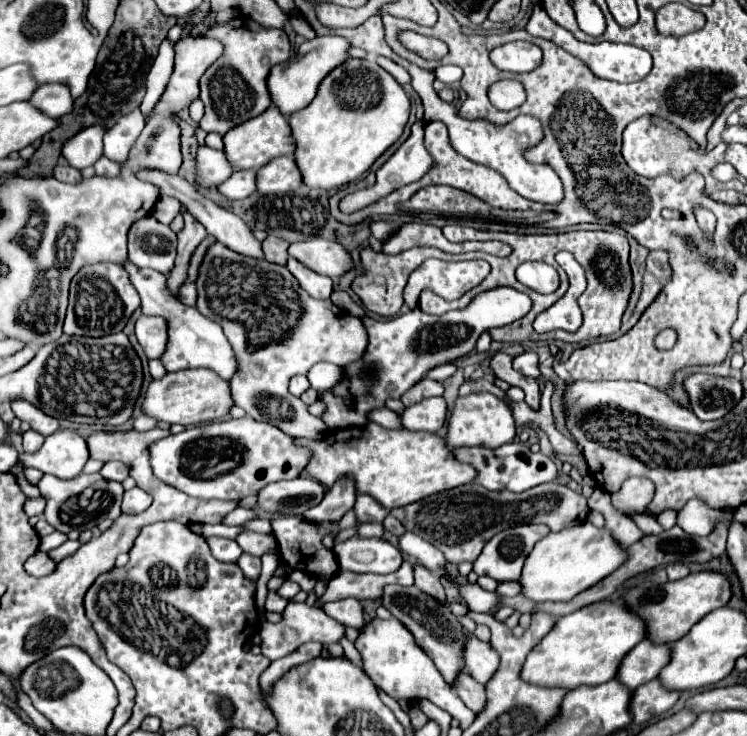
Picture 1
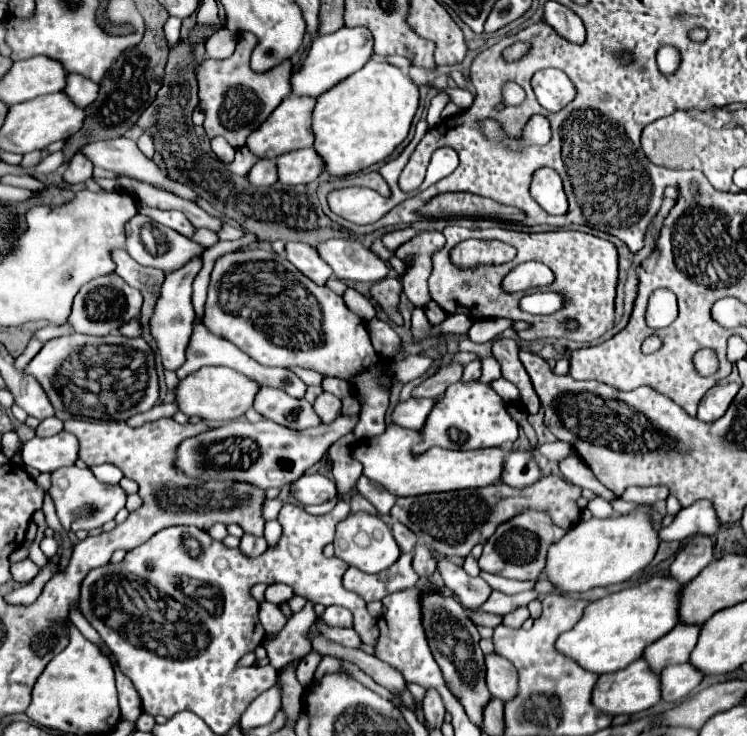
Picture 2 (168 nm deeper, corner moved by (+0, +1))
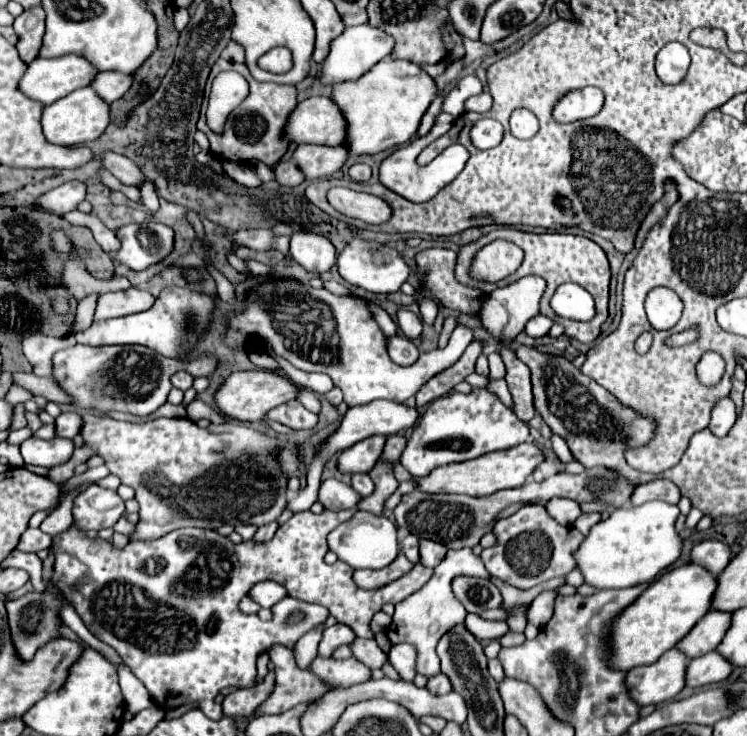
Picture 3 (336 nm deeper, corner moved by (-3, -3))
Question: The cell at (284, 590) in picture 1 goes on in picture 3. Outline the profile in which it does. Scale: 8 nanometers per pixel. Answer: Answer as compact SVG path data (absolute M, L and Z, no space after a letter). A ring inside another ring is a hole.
M261 581L249 591L249 597L257 601L261 607L273 607L283 597L287 597L287 593L285 593L285 587L277 585L275 581Z

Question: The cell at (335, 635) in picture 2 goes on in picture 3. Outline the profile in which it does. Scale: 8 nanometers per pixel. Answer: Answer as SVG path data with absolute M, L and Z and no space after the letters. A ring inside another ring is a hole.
M357 637L349 647L353 651L353 657L357 657L357 661L361 661L363 665L367 665L371 669L379 669L387 659L387 655L379 649L375 639L359 639Z

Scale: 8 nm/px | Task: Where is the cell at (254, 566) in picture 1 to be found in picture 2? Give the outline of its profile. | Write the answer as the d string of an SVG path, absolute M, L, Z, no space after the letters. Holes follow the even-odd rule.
M244 533L242 543L240 543L242 553L246 553L248 557L258 557L260 553L266 551L266 547L268 547L266 539L264 537L254 537L252 533Z

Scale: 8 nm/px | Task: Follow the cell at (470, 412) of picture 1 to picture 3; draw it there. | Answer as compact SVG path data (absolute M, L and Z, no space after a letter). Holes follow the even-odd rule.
M473 387L471 393L451 393L429 403L421 415L419 425L407 441L403 451L403 467L413 477L425 477L439 465L459 463L481 457L491 451L501 451L525 443L529 439L527 423L519 421L517 415L507 409L499 397L487 389Z

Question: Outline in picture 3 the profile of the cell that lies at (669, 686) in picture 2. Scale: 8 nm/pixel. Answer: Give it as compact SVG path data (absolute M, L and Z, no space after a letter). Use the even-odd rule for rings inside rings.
M707 653L697 659L691 659L687 665L687 675L685 675L685 687L697 689L713 683L721 683L729 677L731 673L731 663L725 661L719 653Z

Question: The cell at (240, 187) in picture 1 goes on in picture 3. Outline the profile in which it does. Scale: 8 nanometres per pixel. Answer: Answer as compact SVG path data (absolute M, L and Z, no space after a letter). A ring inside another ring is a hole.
M279 161L273 167L273 173L275 173L275 181L283 187L295 187L295 185L303 183L303 175L293 161Z

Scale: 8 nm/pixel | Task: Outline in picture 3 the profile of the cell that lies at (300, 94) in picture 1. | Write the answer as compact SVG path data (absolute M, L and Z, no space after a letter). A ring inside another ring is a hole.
M357 25L357 27L347 27L339 37L331 41L329 55L323 61L319 81L321 85L335 85L343 81L357 81L367 69L371 69L377 61L387 57L393 49L393 37L383 33L381 29L369 27L369 25Z

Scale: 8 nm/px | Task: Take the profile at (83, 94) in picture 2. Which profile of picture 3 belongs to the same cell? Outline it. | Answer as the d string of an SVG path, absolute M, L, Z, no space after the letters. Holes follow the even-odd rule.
M107 71L107 73L97 73L97 77L91 81L91 89L95 89L95 93L105 101L105 103L113 103L119 97L123 97L123 93L131 87L131 75L123 75L123 73L115 73L115 71Z

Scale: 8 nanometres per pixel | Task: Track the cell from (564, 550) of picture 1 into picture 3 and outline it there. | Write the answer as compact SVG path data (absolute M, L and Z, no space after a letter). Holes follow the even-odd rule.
M649 501L639 507L619 507L609 519L593 525L573 553L585 583L595 589L625 589L653 581L681 553L681 537L675 531L677 515L677 505Z

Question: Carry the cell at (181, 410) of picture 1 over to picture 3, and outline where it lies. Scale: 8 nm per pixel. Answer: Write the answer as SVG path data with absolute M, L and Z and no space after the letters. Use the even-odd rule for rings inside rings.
M235 371L213 393L213 401L215 401L217 411L223 417L251 423L251 421L265 419L265 413L269 409L295 399L295 393L297 393L297 385L293 385L291 381L287 381L285 377L281 377L277 373L271 373L271 371Z

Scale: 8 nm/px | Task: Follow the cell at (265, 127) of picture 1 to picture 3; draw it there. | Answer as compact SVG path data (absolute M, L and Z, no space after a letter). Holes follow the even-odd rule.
M309 97L297 103L289 115L283 137L289 145L313 143L337 147L345 143L345 119L329 97Z

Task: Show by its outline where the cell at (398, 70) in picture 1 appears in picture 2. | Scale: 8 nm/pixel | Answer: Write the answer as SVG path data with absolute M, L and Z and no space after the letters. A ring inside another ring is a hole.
M448 89L448 95L452 103L456 103L460 109L468 109L474 103L474 95L466 89Z

